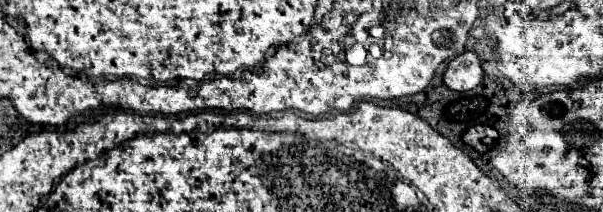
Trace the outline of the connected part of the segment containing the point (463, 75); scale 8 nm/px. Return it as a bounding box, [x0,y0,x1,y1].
[444,52,484,92]

